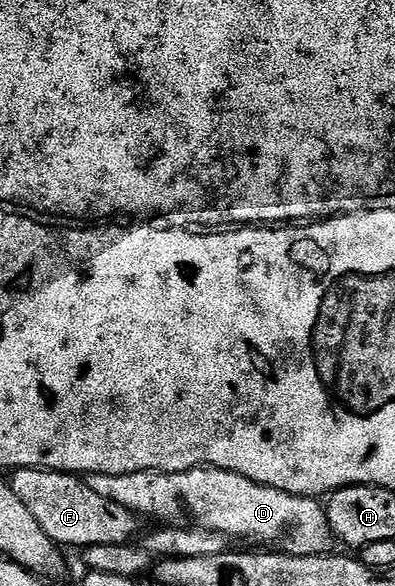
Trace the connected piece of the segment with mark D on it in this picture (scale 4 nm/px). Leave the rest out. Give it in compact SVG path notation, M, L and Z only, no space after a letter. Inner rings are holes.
M200 468L198 470L180 470L178 474L161 474L154 470L142 470L136 474L88 474L85 478L89 488L97 492L97 496L105 496L110 502L121 504L135 514L151 518L160 518L163 524L172 520L190 520L196 526L204 526L206 530L221 532L228 539L252 538L255 542L273 542L283 538L291 530L290 549L297 554L325 554L332 549L333 535L327 522L327 511L319 498L302 498L289 492L281 492L277 488L269 488L257 484L240 474L228 470Z

